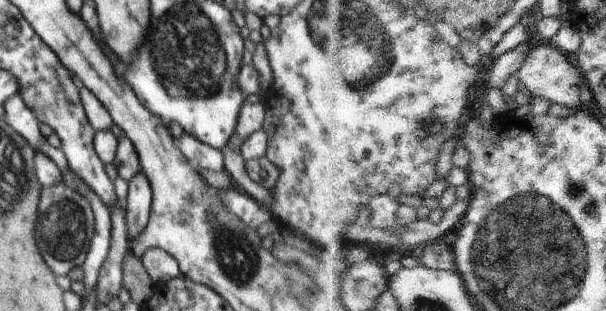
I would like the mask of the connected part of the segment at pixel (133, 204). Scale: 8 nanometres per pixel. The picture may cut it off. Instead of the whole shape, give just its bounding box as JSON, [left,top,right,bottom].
[125,172,152,245]

